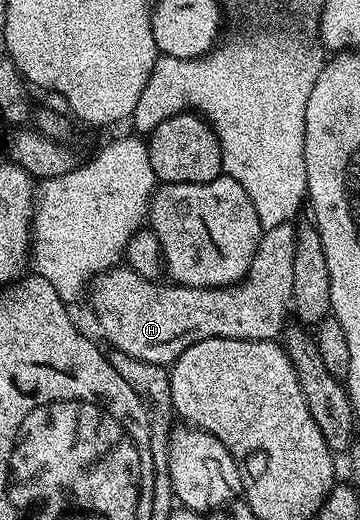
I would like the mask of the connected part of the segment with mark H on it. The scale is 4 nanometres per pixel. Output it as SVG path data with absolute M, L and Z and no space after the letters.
M293 222L276 225L262 232L258 248L252 257L250 271L239 283L228 287L183 287L166 281L146 279L129 265L117 265L94 277L88 296L94 302L94 315L102 335L113 350L128 353L140 361L166 367L172 365L196 341L224 337L225 339L277 340L287 326L286 314L292 311L292 269L294 268L294 246L298 243Z

